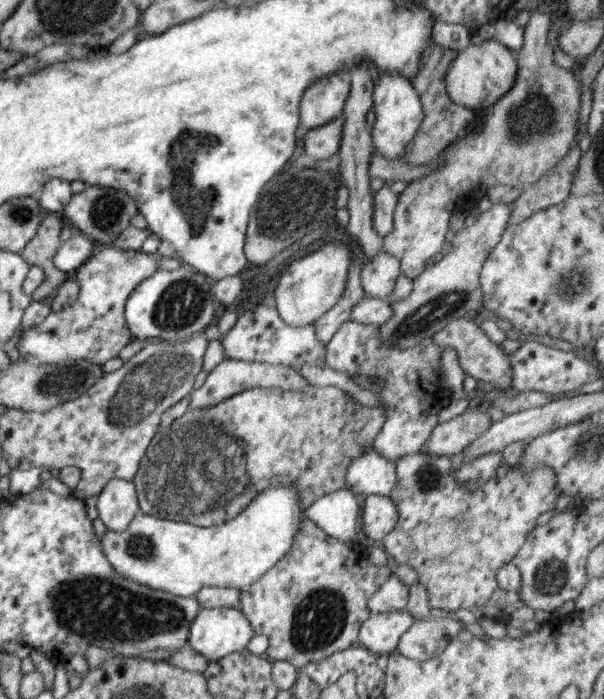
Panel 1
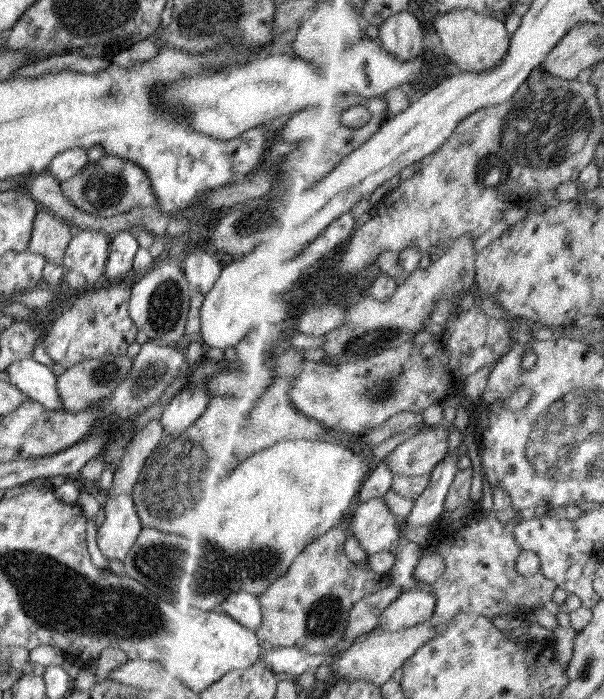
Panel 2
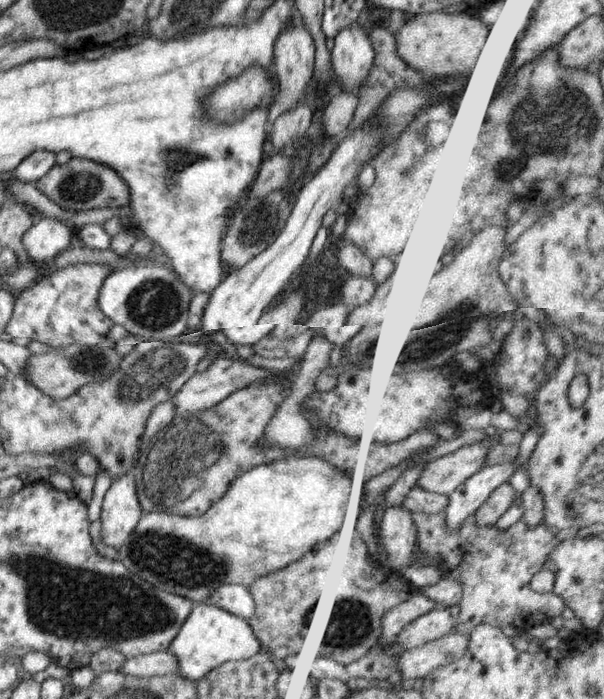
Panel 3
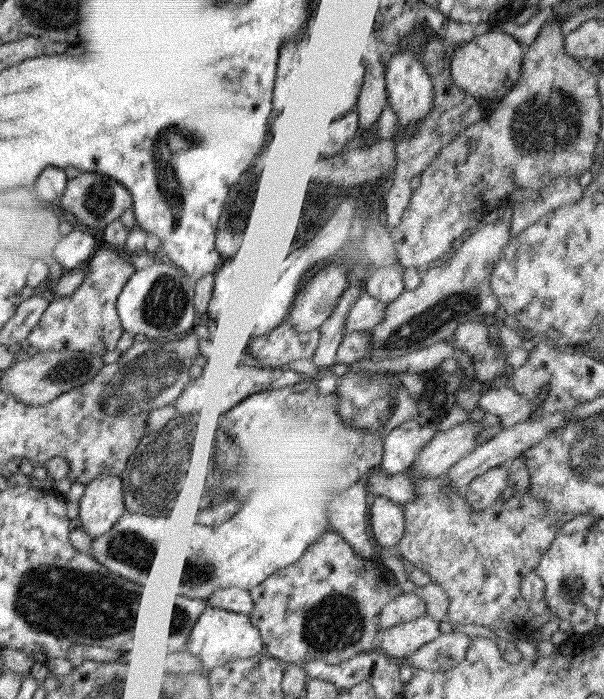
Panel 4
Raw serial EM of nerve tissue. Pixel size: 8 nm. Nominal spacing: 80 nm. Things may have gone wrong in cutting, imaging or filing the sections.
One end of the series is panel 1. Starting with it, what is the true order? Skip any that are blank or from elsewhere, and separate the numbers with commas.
1, 4, 3, 2

